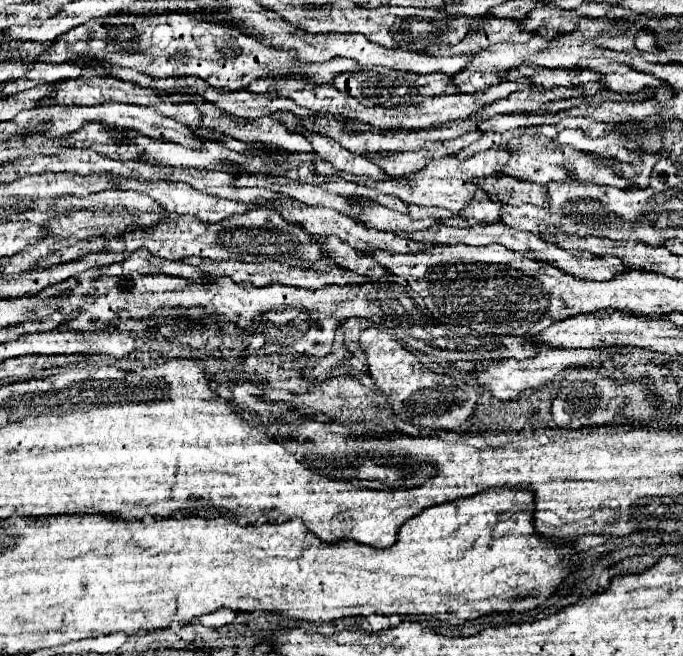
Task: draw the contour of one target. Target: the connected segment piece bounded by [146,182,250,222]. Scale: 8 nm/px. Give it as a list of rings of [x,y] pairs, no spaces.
[[[160,182],[146,186],[148,186],[148,196],[152,196],[164,210],[174,214],[190,214],[204,222],[220,222],[232,214],[250,210],[250,206],[244,206],[234,200],[200,194],[186,184]]]

